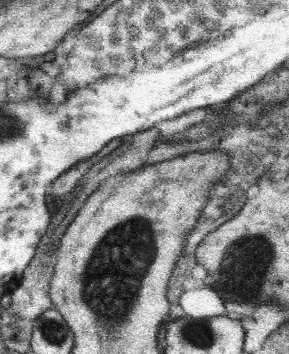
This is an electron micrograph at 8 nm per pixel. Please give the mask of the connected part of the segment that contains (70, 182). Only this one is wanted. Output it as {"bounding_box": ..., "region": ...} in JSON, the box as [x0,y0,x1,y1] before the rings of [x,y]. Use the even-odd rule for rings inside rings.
{"bounding_box":[50,147,117,197],"region":[[[102,147],[95,153],[95,155],[91,155],[91,157],[87,157],[87,159],[83,159],[83,161],[75,162],[75,165],[71,165],[71,167],[67,167],[55,181],[52,181],[50,184],[50,195],[53,197],[67,197],[67,195],[74,189],[77,185],[77,182],[80,181],[81,176],[89,168],[97,163],[100,159],[103,159],[105,155],[111,153],[117,147]]]}

